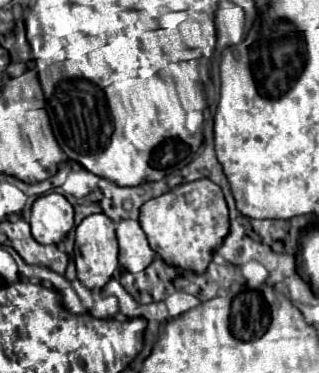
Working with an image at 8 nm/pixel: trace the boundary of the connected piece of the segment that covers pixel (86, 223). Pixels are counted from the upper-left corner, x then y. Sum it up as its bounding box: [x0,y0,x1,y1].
[76,215,118,291]

